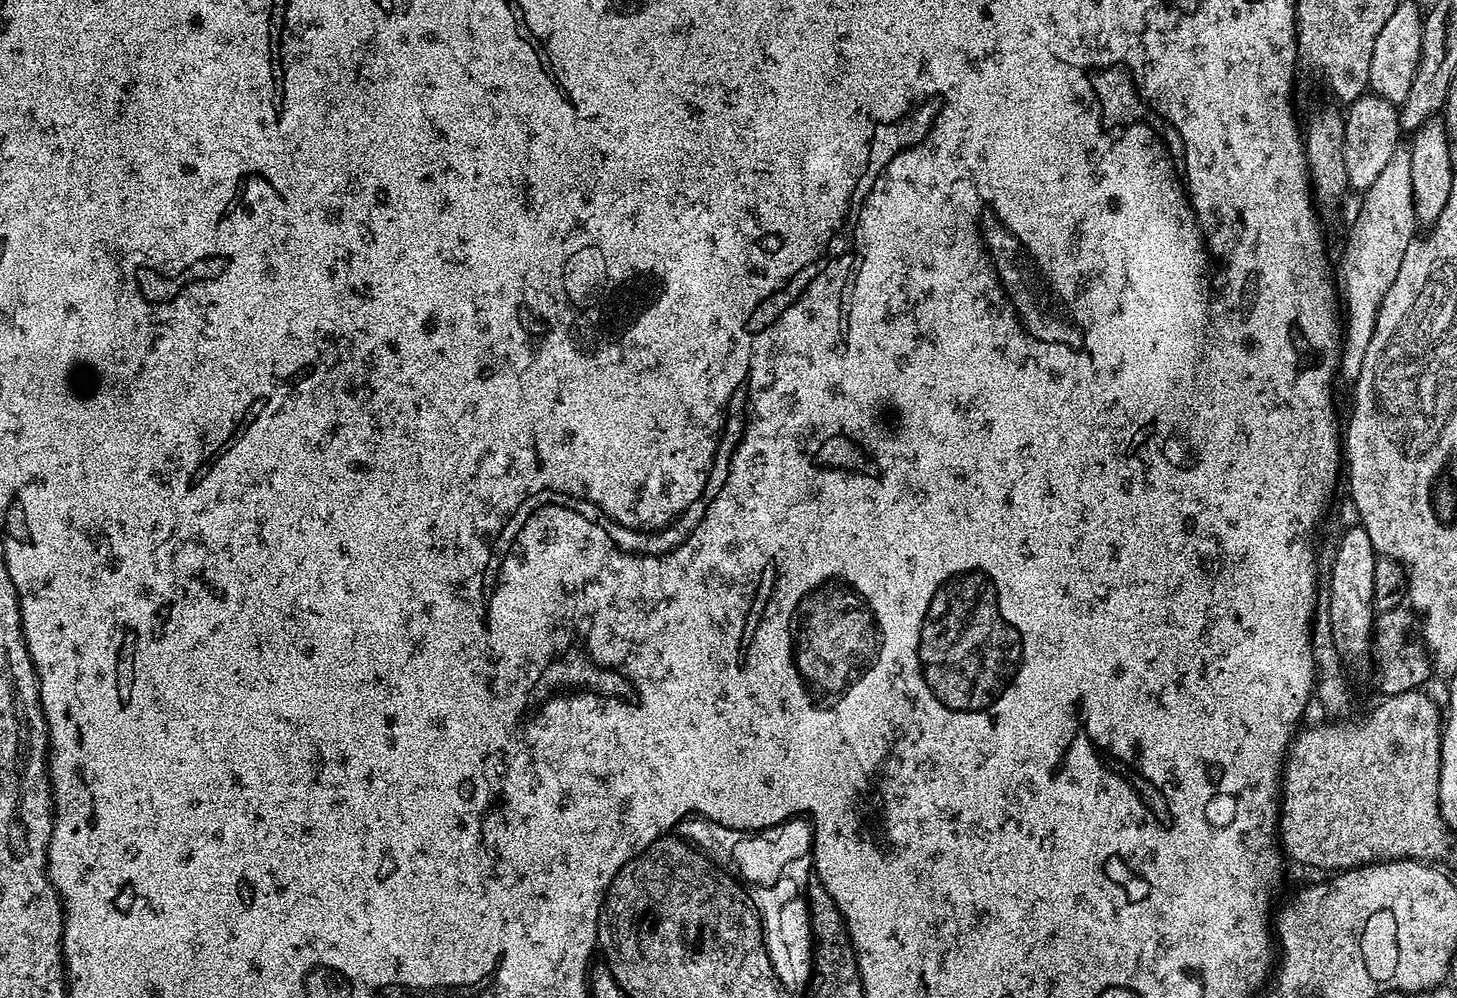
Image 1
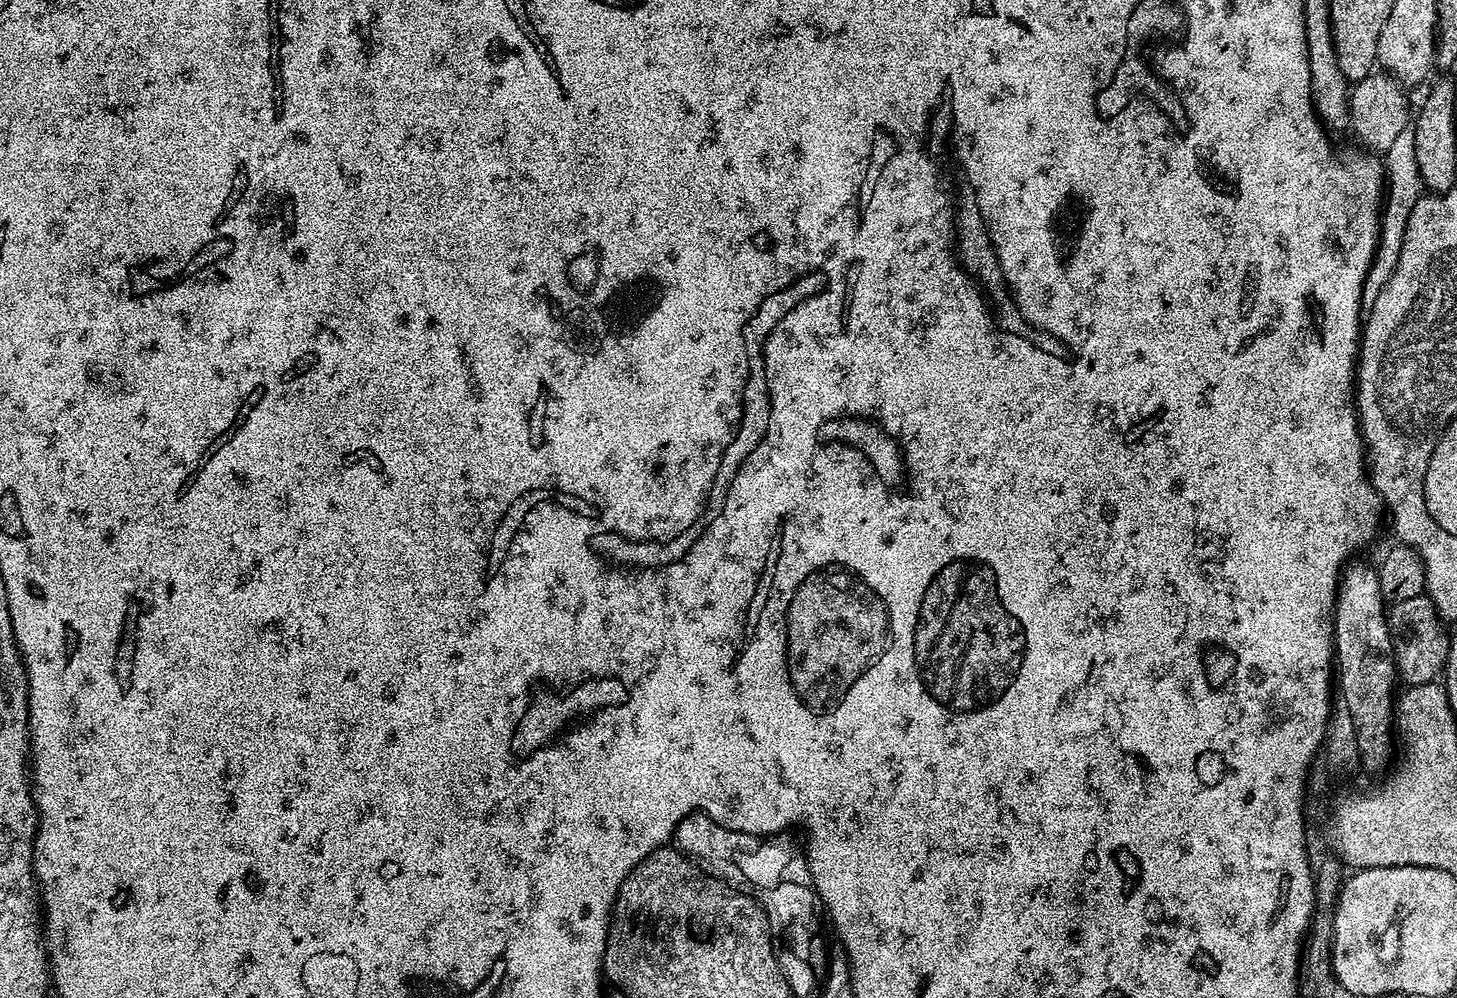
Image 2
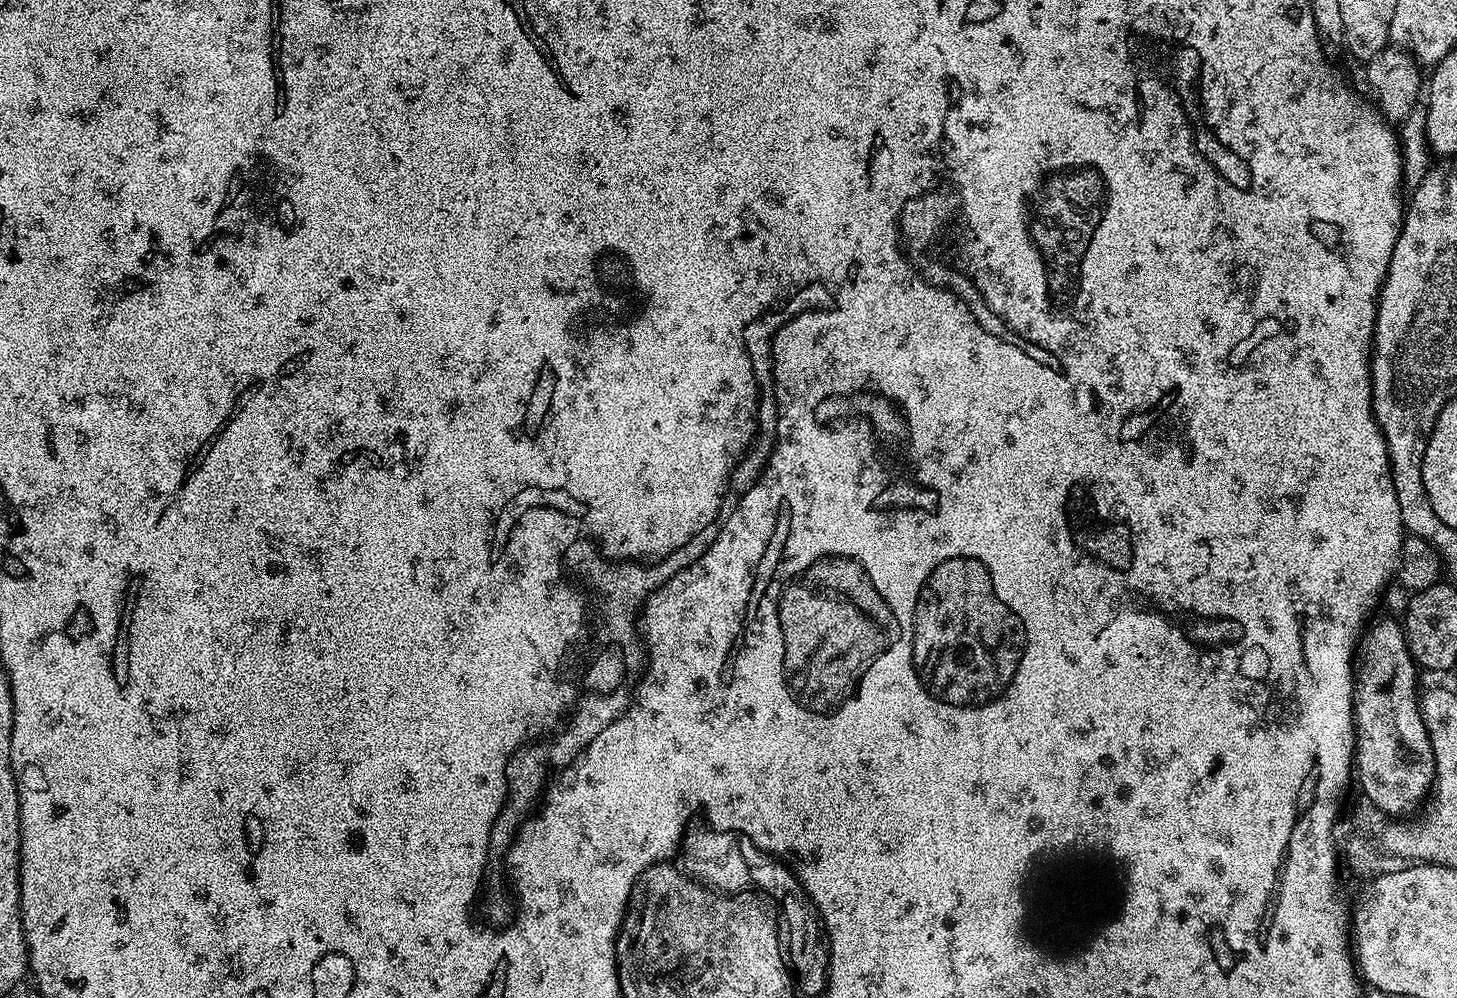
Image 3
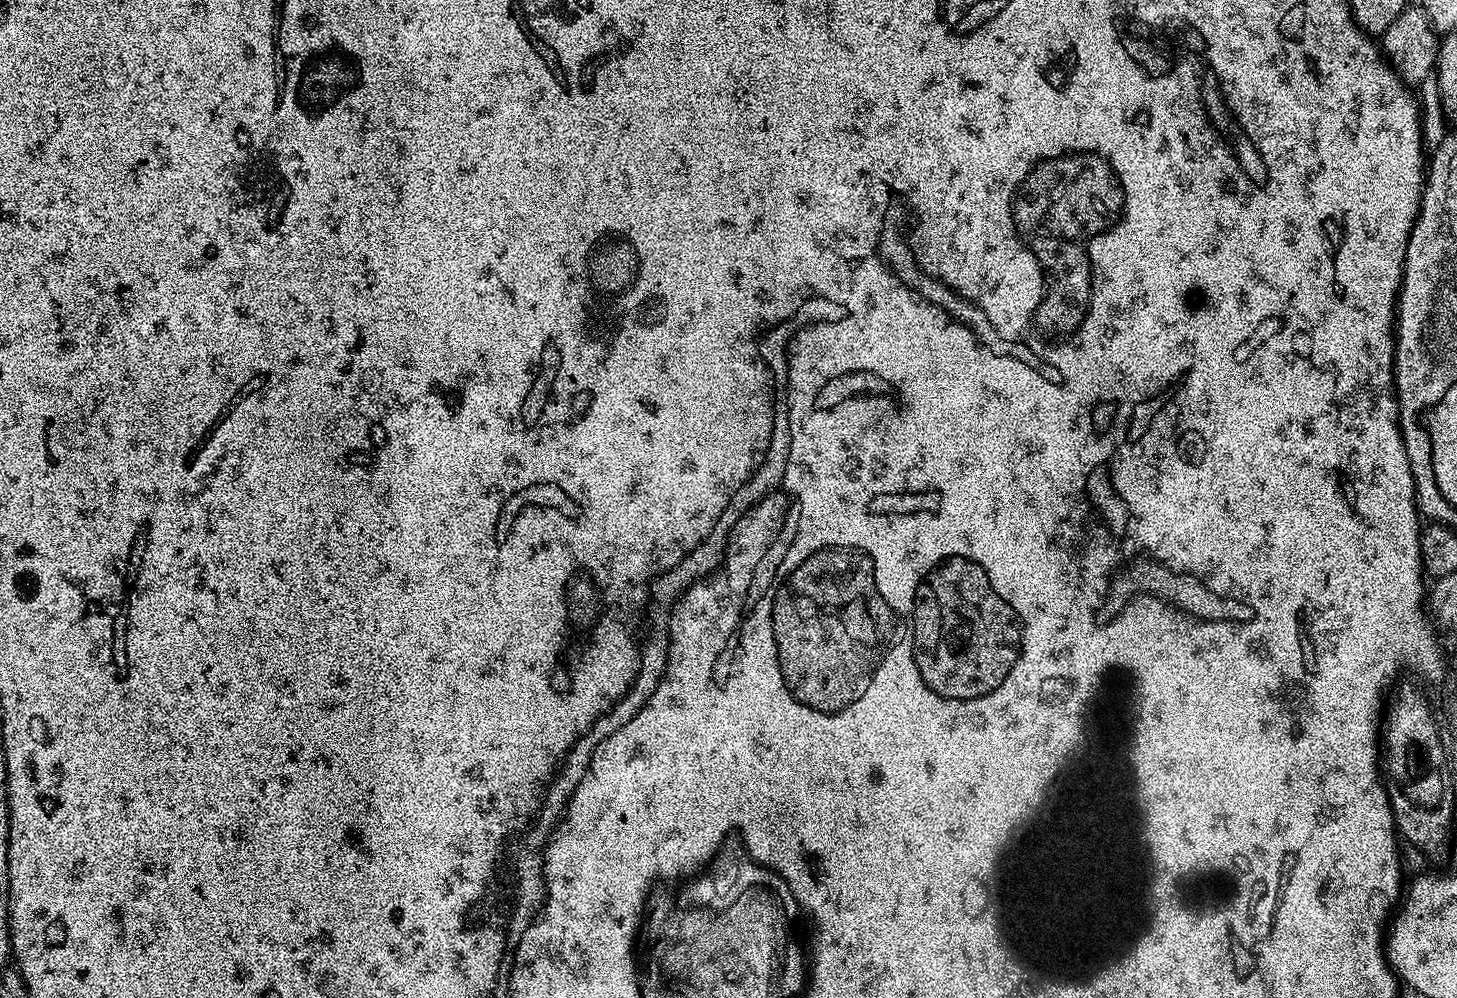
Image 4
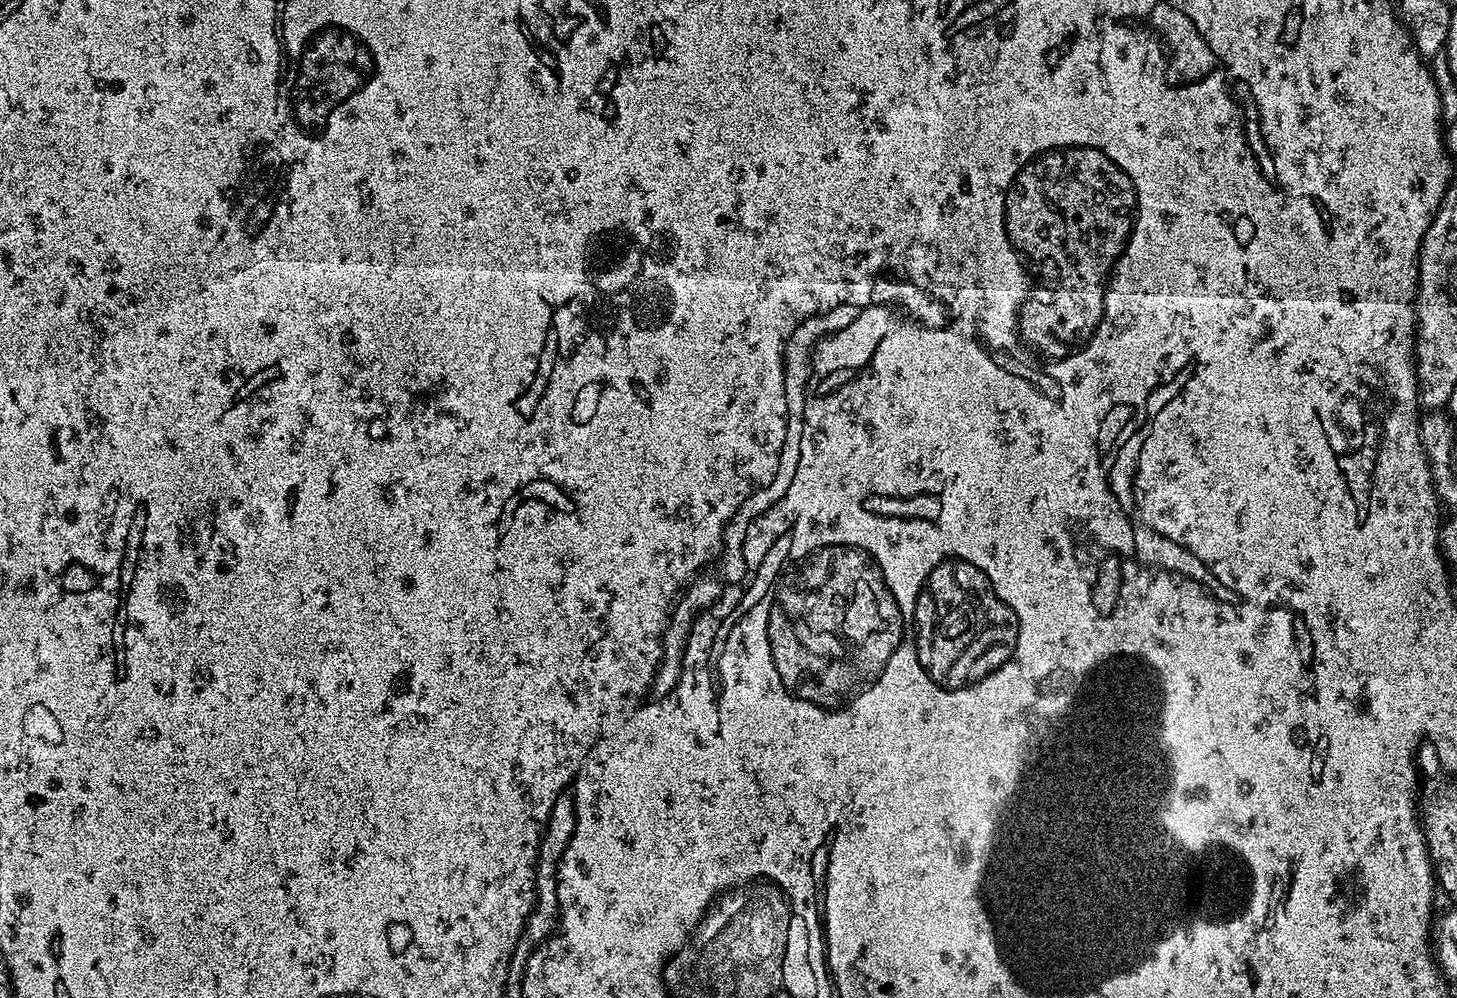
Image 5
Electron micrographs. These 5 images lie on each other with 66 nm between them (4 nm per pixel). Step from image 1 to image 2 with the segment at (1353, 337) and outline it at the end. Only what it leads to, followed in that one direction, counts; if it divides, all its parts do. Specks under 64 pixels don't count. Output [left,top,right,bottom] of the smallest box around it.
[1364,124,1424,300]

